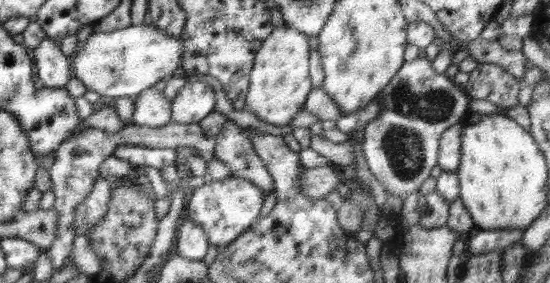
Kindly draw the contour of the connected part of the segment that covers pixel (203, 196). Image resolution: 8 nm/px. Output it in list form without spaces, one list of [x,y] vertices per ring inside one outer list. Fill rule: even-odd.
[[[230,175],[226,179],[208,181],[202,187],[196,188],[188,199],[184,215],[204,228],[210,245],[223,248],[234,242],[234,239],[237,239],[244,230],[256,223],[266,196],[250,180]]]

